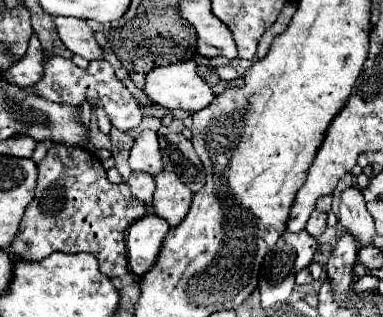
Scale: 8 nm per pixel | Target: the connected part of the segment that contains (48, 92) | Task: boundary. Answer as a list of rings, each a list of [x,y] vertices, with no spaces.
[[[64,57],[44,59],[44,73],[42,73],[40,81],[34,85],[34,95],[44,97],[44,99],[54,101],[54,103],[74,105],[78,109],[82,107],[84,101],[88,101],[92,107],[102,107],[106,111],[110,123],[120,131],[132,131],[142,121],[142,115],[140,115],[140,109],[138,109],[134,97],[122,85],[122,81],[116,79],[114,69],[106,59],[92,61],[88,65],[88,69],[76,67],[70,59],[64,59]]]

